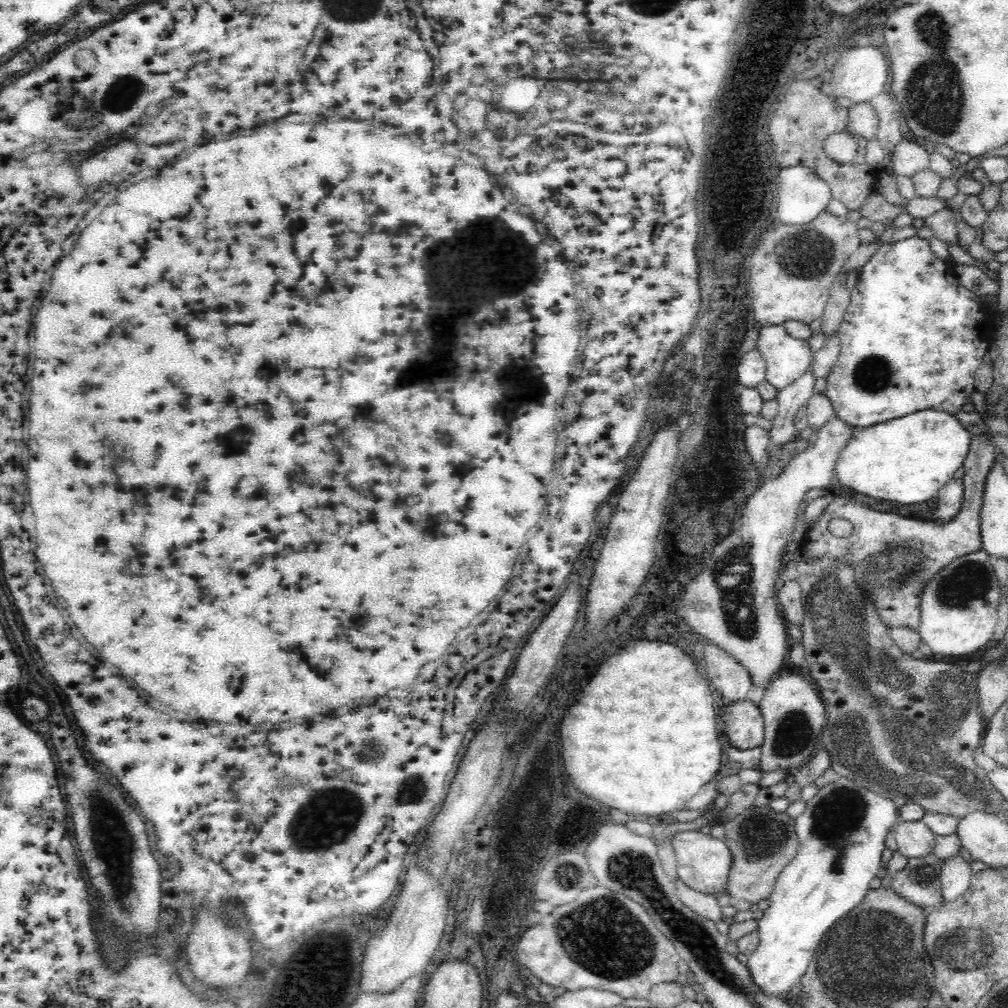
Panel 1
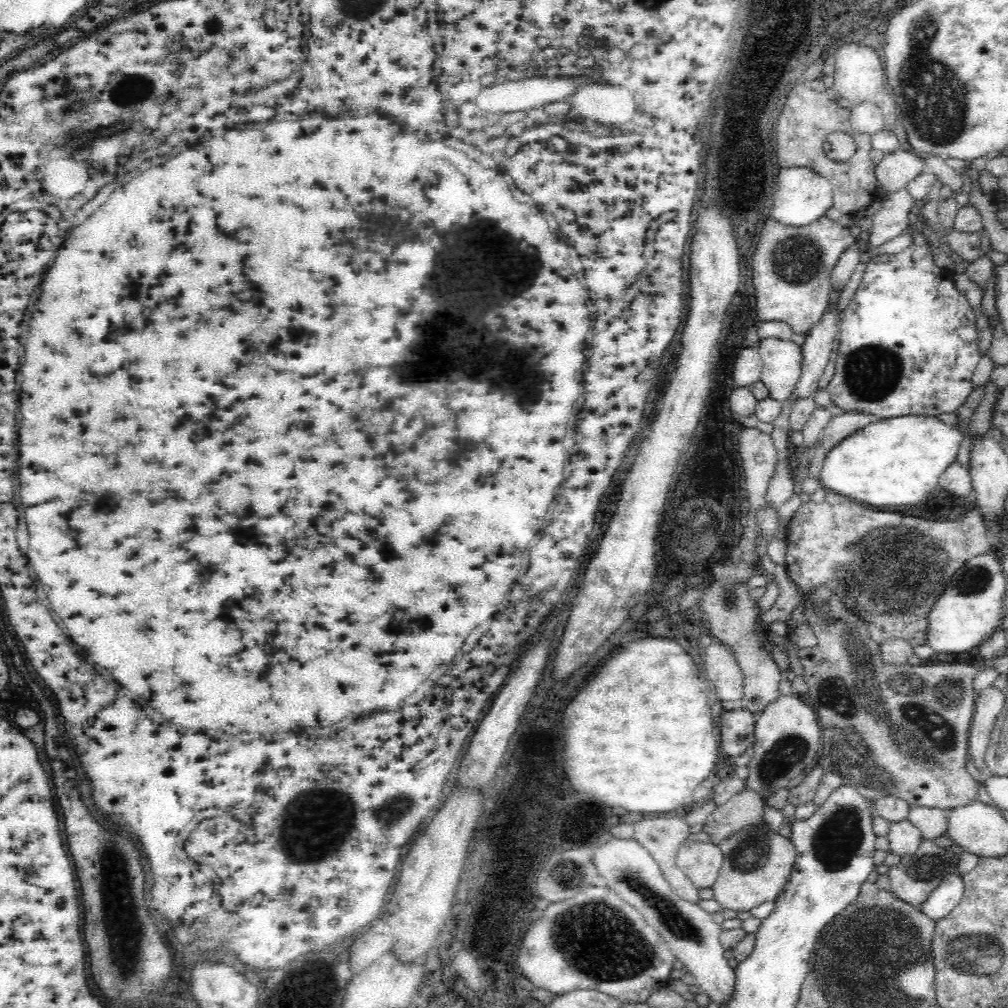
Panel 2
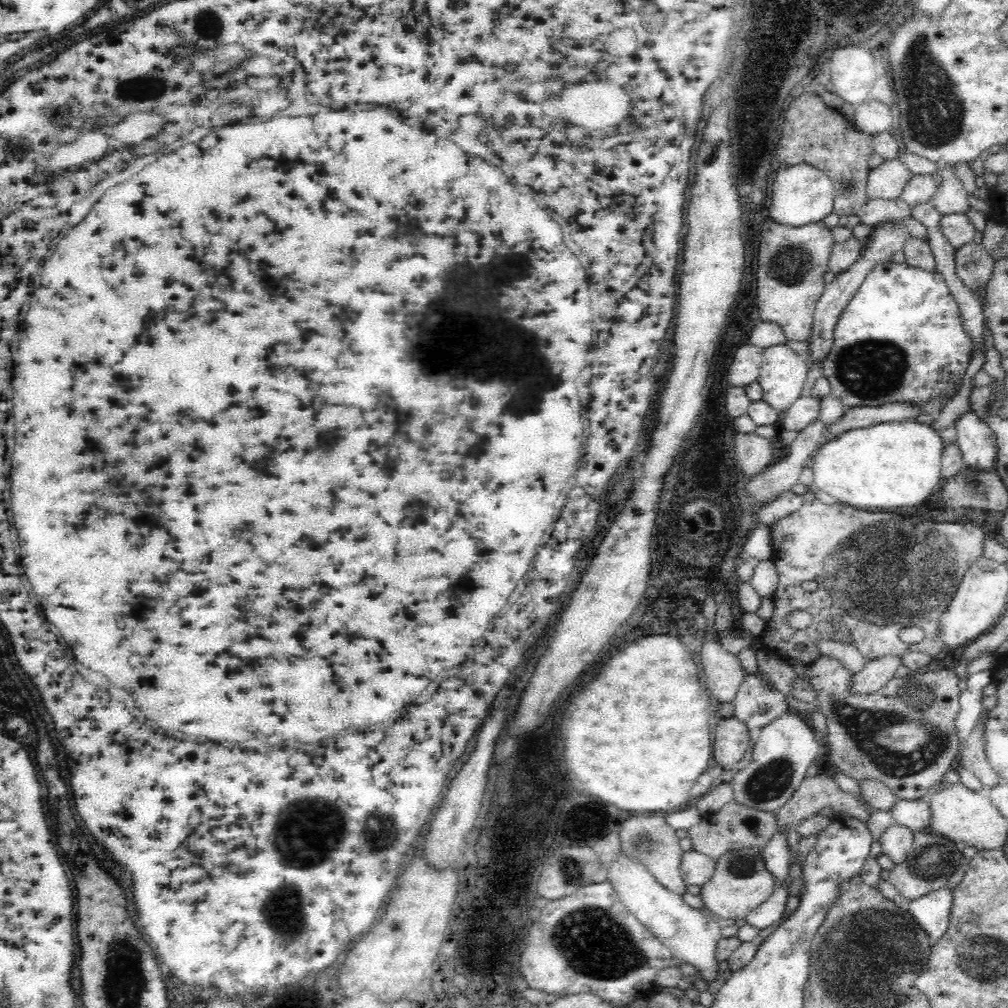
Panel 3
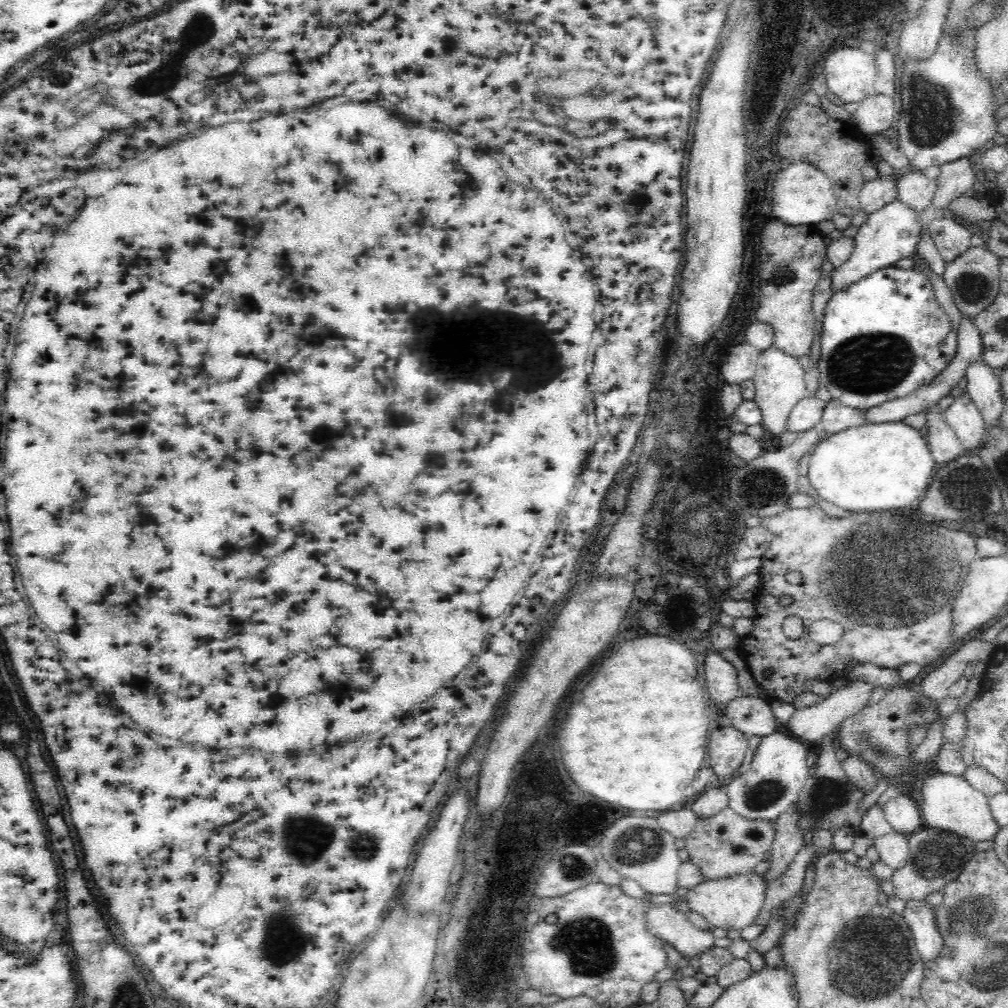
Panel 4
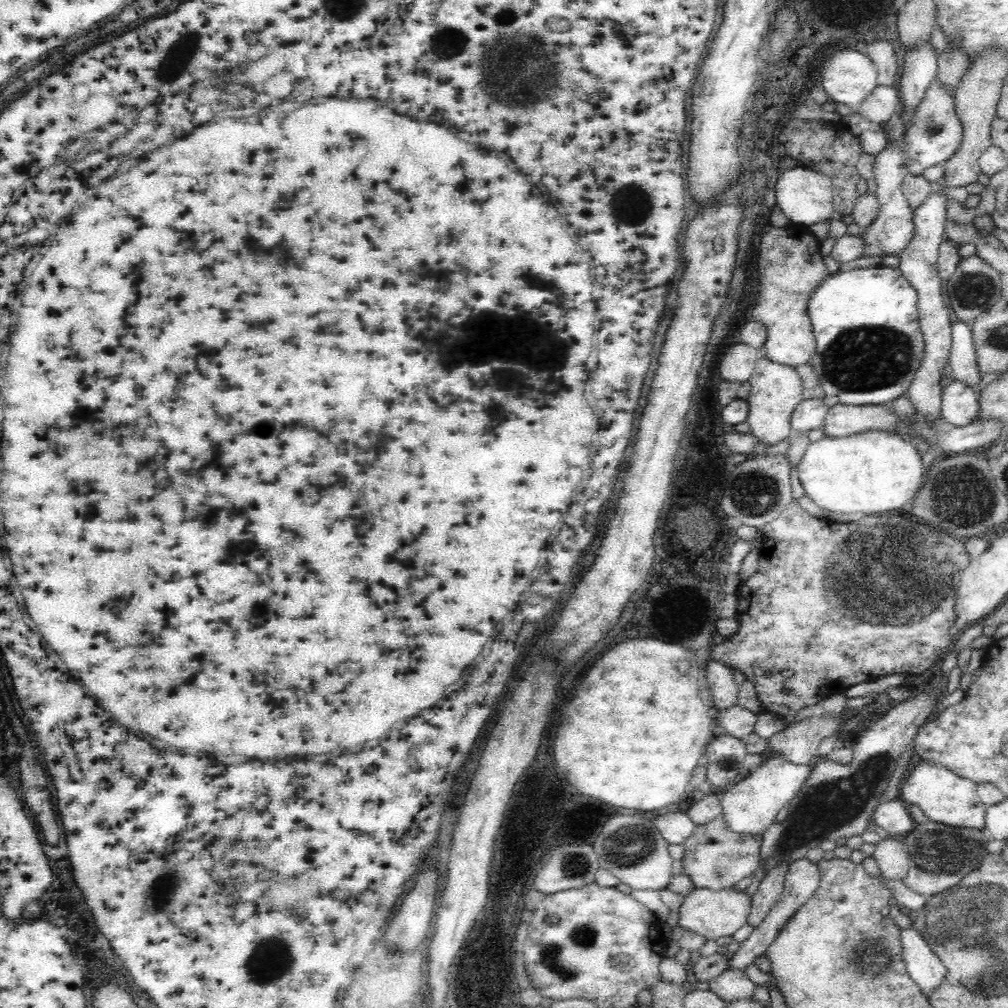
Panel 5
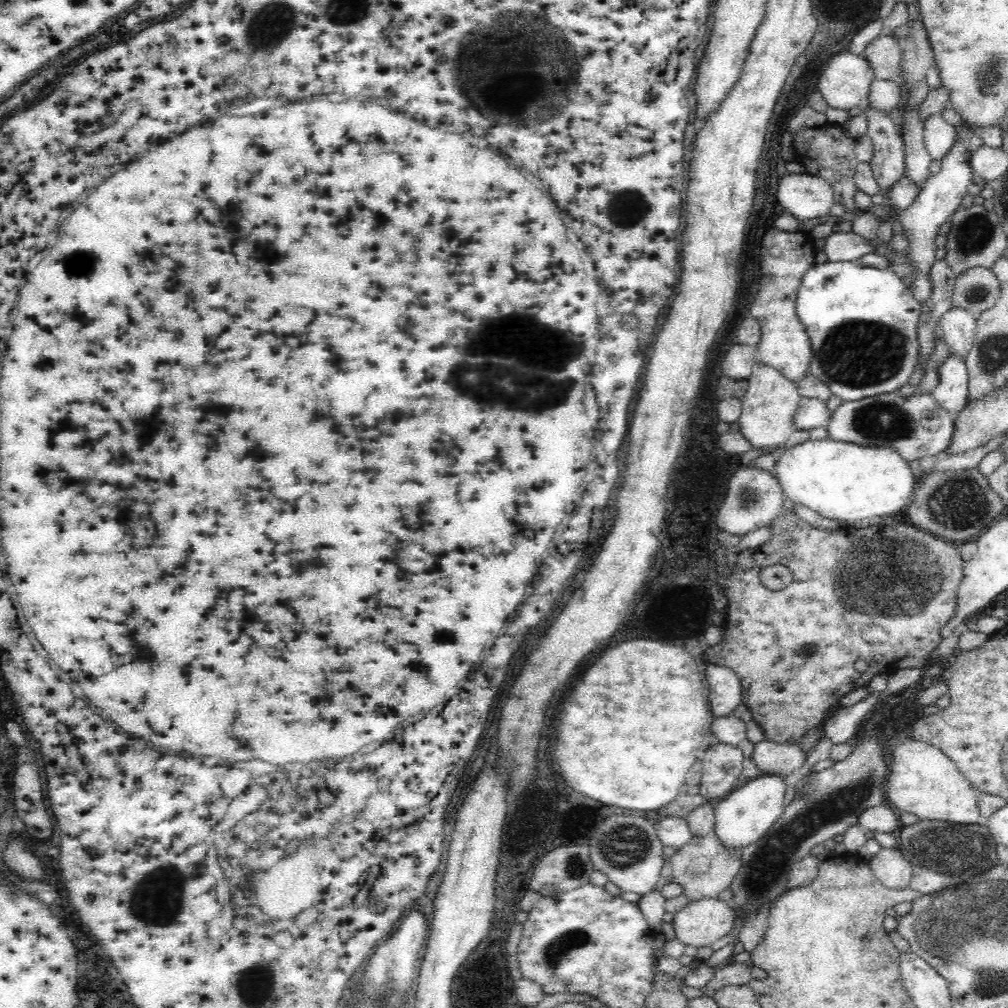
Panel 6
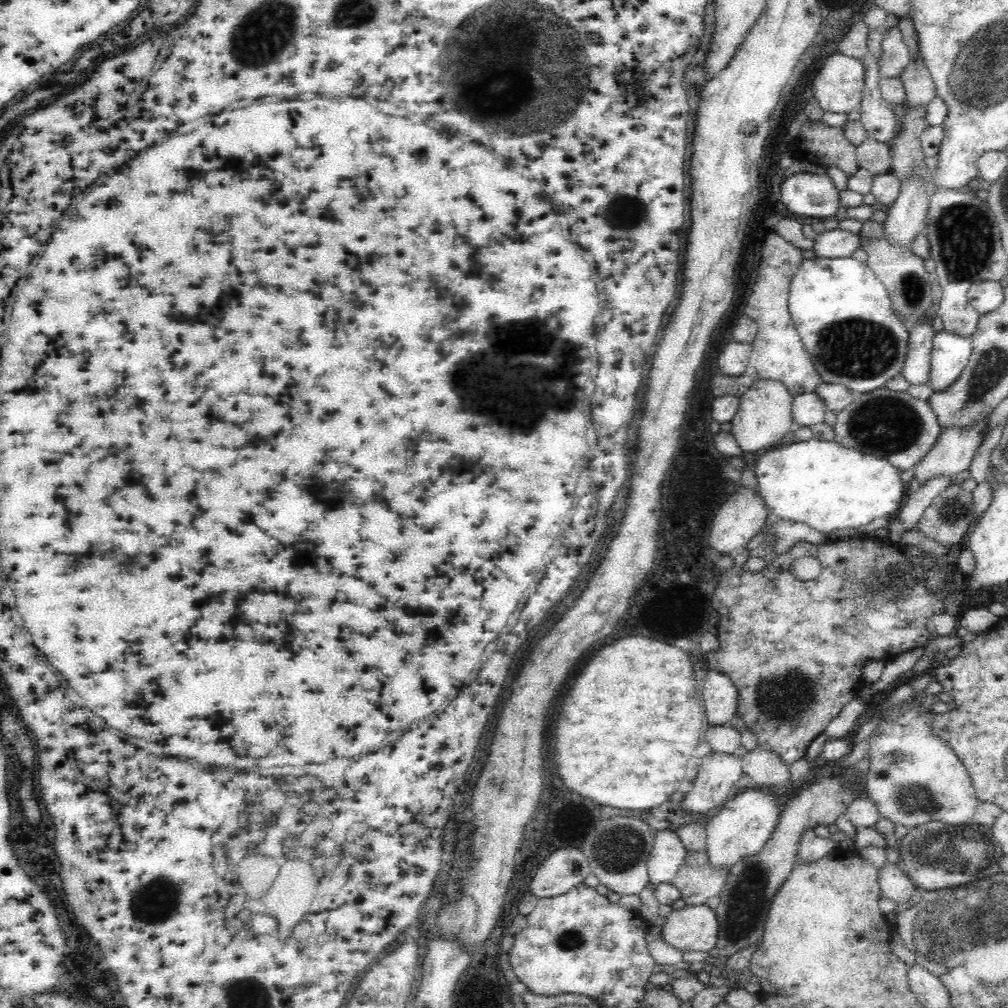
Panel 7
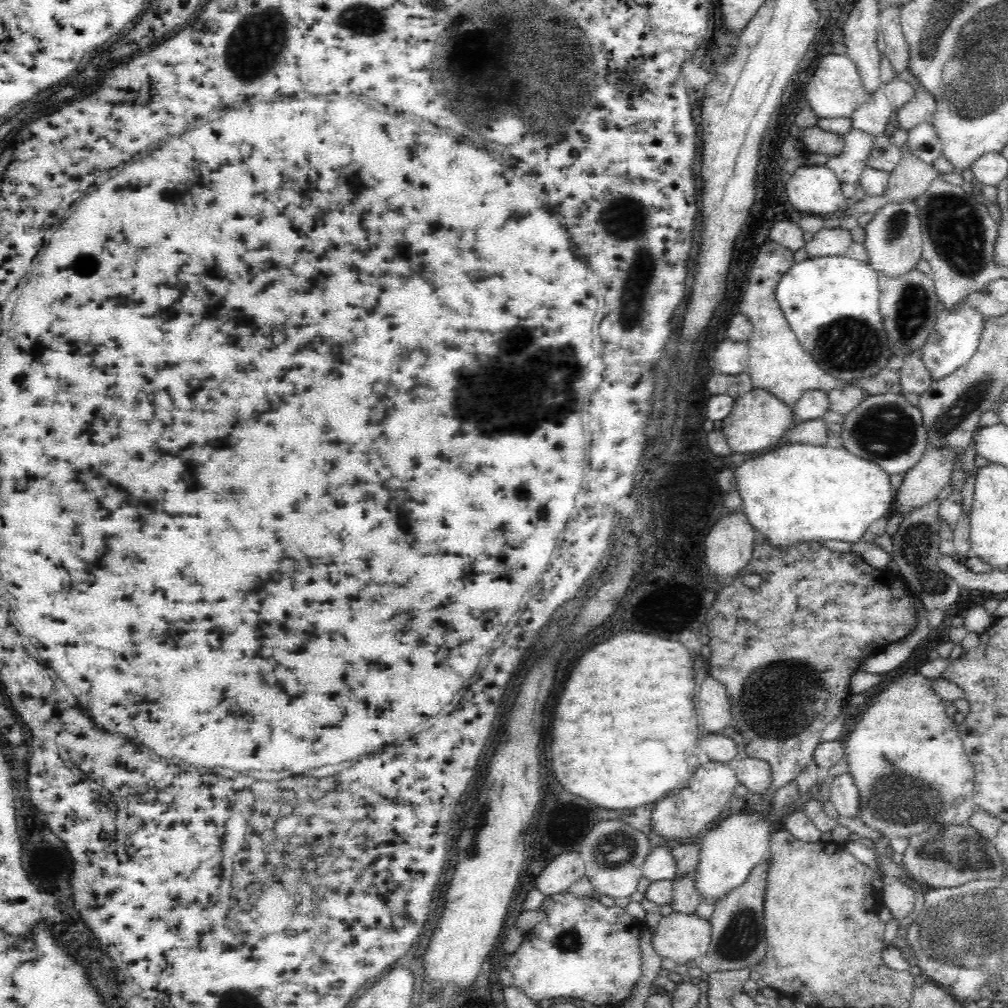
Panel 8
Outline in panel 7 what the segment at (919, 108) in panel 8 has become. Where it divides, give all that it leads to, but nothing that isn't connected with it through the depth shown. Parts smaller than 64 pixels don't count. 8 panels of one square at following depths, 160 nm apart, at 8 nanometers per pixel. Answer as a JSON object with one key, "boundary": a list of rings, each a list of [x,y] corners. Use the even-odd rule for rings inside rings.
{"boundary":[[[911,59],[899,77],[905,88],[904,104],[908,109],[926,107],[937,96],[934,81],[922,60]]]}

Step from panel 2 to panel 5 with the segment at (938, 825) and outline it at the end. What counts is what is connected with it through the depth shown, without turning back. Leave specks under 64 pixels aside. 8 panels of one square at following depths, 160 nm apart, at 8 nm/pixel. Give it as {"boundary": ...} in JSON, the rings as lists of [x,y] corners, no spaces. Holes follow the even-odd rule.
{"boundary":[[[895,798],[881,803],[874,809],[870,821],[874,826],[889,832],[891,836],[908,834],[916,822],[910,815],[908,804]]]}

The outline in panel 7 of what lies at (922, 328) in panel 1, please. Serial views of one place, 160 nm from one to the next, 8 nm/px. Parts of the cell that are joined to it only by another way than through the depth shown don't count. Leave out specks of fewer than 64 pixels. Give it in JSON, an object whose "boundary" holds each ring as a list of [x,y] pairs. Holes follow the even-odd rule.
{"boundary":[[[815,256],[804,259],[789,285],[788,310],[804,348],[813,358],[813,366],[824,382],[843,384],[852,392],[861,394],[884,386],[884,382],[888,382],[902,370],[909,332],[904,328],[900,317],[890,309],[887,290],[869,268],[867,261],[858,261],[851,256]]]}

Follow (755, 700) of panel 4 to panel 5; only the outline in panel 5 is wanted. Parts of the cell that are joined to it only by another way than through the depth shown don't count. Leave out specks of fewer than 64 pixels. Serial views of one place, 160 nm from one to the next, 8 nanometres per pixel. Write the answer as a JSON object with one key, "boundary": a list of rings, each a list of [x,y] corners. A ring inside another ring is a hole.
{"boundary":[[[736,704],[727,709],[714,711],[713,718],[715,724],[726,730],[726,734],[745,739],[748,734],[752,734],[757,715]]]}

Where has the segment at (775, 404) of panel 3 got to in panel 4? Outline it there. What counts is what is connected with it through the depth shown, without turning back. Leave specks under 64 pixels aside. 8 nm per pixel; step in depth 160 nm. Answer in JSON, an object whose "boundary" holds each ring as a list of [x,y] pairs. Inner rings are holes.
{"boundary":[[[771,346],[763,350],[763,353],[759,356],[752,379],[755,388],[753,399],[758,405],[760,413],[762,413],[760,425],[772,437],[780,437],[780,434],[787,430],[786,423],[789,412],[801,398],[806,397],[804,369],[802,369],[796,357],[788,356],[780,349]]]}

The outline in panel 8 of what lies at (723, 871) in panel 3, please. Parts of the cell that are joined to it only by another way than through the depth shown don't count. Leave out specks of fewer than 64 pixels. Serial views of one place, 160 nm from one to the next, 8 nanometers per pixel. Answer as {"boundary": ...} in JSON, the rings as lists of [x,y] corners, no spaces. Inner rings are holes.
{"boundary":[[[671,913],[663,916],[651,937],[658,956],[668,958],[676,966],[704,956],[710,944],[710,923],[699,915]]]}

